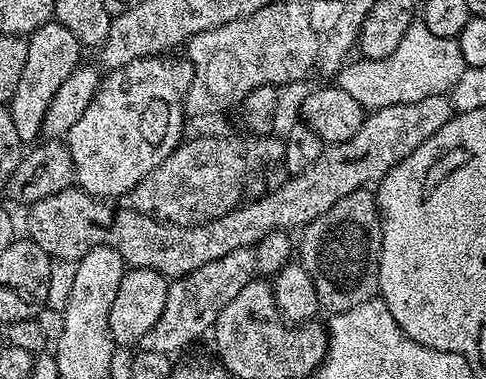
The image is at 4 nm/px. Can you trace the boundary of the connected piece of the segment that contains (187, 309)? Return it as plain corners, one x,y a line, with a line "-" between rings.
239,248
235,252
227,252
227,256
219,256
219,260
211,260
211,264
203,264
203,268
195,268
193,272
182,278
170,281
167,292
167,304
163,304
163,313
155,320
155,328
147,332
139,343
140,349
147,352
163,352
173,356
176,350
192,344
196,338
210,333
219,312
243,292
247,283
254,281
257,274
257,252
253,248

